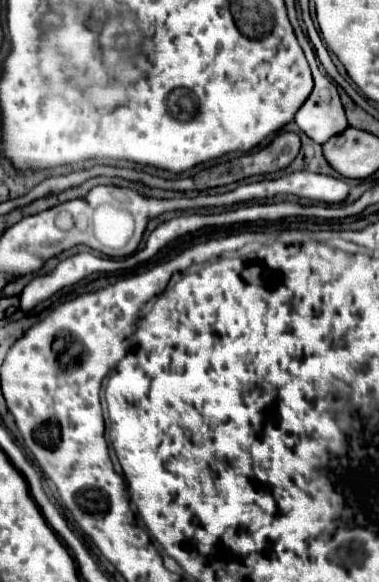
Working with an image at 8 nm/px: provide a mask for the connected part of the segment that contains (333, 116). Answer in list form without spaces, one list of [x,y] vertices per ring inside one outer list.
[[[300,33],[298,41],[300,41],[300,45],[302,45],[304,53],[306,53],[306,59],[308,59],[308,63],[310,63],[310,67],[312,67],[314,91],[312,91],[310,97],[304,101],[304,105],[298,109],[294,121],[298,123],[298,127],[300,127],[310,139],[314,139],[316,143],[326,143],[330,137],[342,133],[342,131],[348,127],[348,121],[346,121],[346,115],[344,115],[344,107],[342,107],[342,103],[340,103],[338,89],[336,89],[336,85],[334,85],[332,81],[328,81],[328,77],[324,77],[324,75],[320,73],[318,59],[316,59],[316,55],[314,55],[314,49],[312,49],[308,37],[306,37],[304,33]]]

